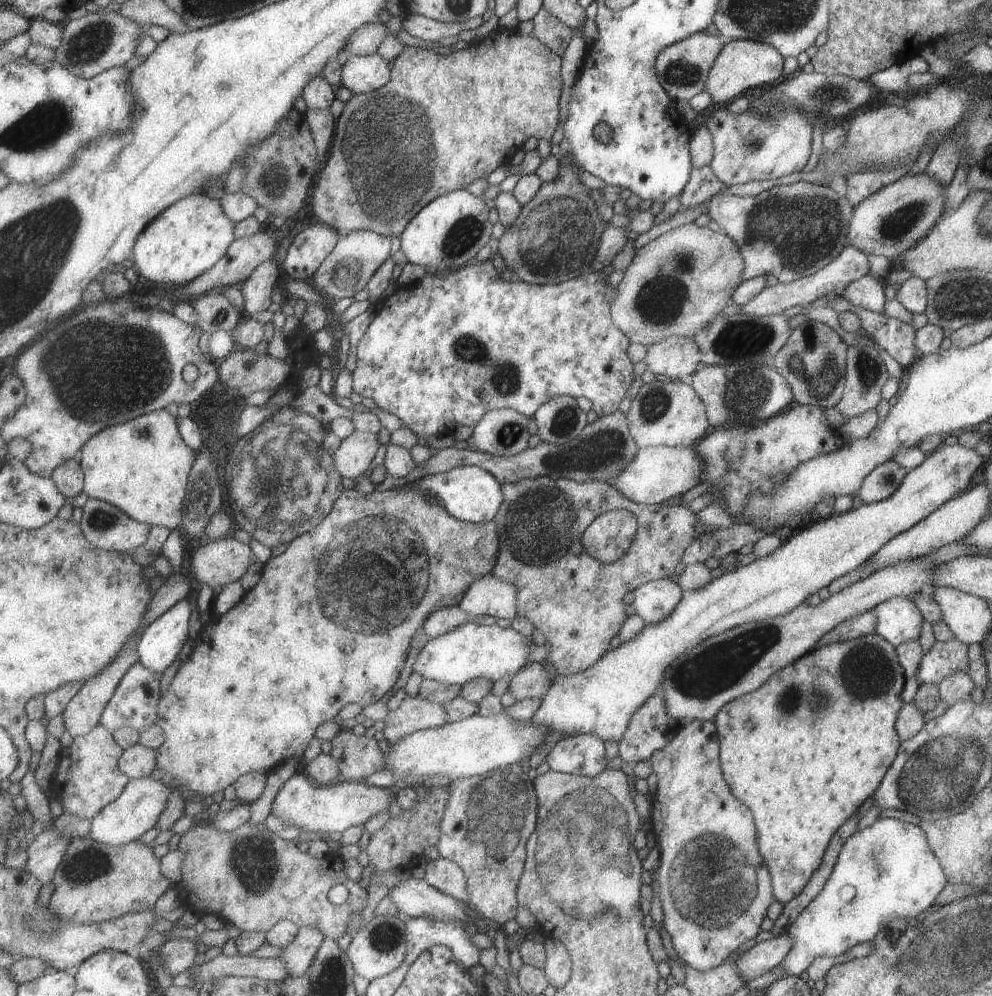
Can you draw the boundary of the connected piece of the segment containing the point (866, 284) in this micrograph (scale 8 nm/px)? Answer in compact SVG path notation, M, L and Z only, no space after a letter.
M870 273L845 286L840 295L854 307L862 307L875 313L883 313L887 297L885 285Z

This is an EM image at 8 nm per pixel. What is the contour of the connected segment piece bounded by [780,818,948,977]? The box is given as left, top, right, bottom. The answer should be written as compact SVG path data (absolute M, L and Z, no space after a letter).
M877 819L866 829L847 838L826 886L789 926L786 934L793 938L793 947L780 964L786 970L783 976L799 977L815 958L840 956L856 944L873 941L878 932L888 929L894 919L913 923L935 908L938 895L947 884L944 869L920 827L899 819Z

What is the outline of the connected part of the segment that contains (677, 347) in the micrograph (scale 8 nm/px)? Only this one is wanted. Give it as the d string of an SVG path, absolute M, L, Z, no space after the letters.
M671 336L648 346L644 358L648 375L663 374L671 380L688 380L704 365L703 354L692 338Z

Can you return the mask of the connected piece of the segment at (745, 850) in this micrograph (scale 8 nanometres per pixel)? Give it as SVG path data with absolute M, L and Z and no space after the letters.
M712 719L693 720L688 722L688 724L684 724L674 735L674 738L664 748L656 750L649 759L653 766L653 772L658 777L658 788L652 800L649 832L653 844L659 849L659 880L656 882L656 887L661 897L664 928L670 934L677 956L697 971L707 971L726 963L726 959L734 950L741 944L744 944L744 942L756 938L756 935L761 931L760 925L767 916L768 908L775 901L775 894L771 885L771 874L765 865L762 855L759 853L757 828L752 811L746 808L742 802L738 802L738 798L734 798L734 794L730 792L730 787L725 781L722 770L720 770L719 734Z

